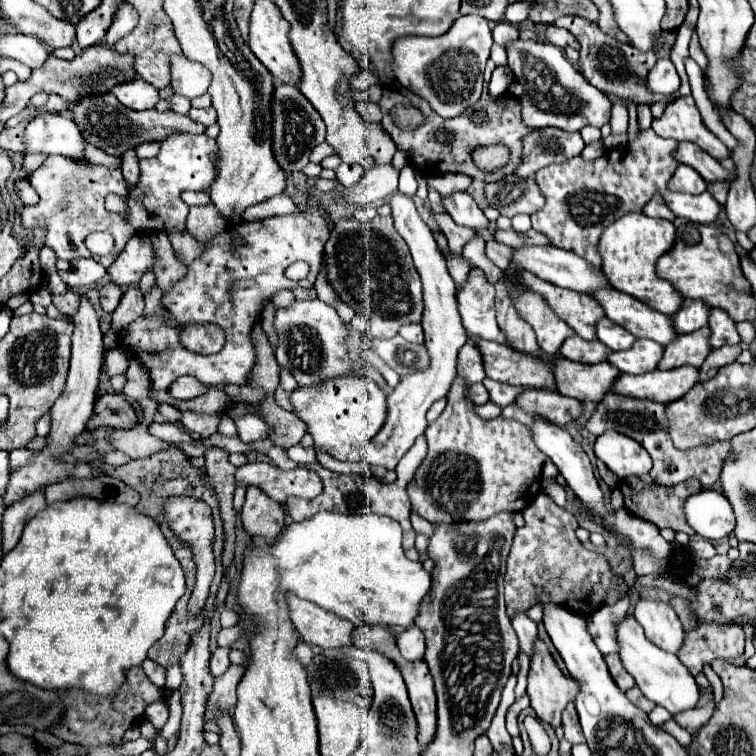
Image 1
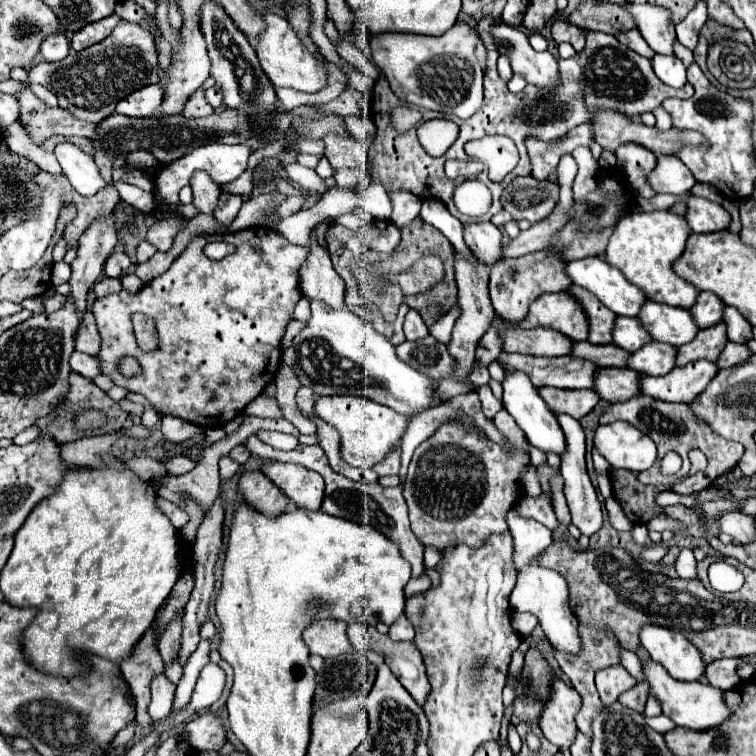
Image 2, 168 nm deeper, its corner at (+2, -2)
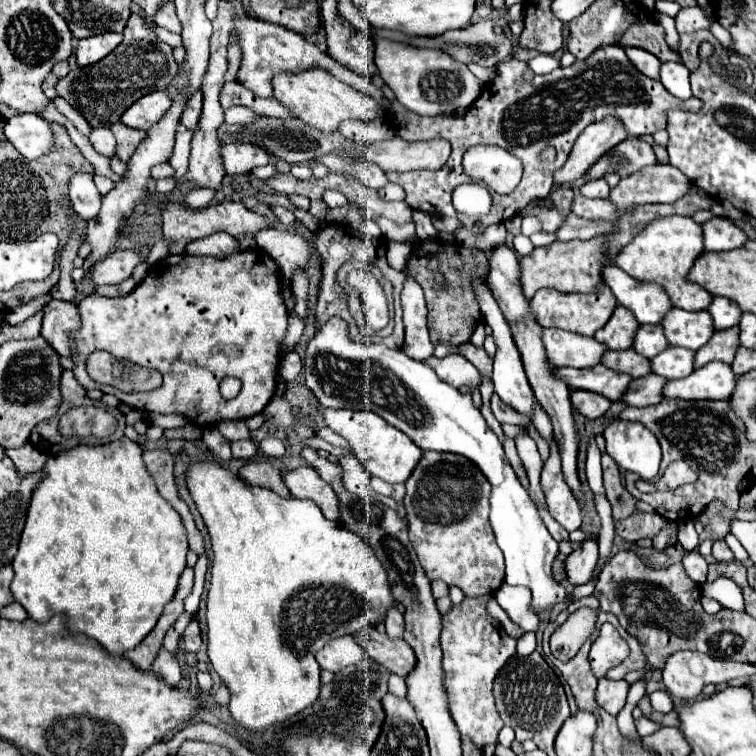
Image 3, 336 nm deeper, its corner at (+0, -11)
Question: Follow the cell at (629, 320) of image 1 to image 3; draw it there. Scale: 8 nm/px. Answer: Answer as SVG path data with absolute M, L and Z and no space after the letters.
M675 307L669 311L669 315L665 315L661 325L671 345L687 347L693 351L703 347L715 333L709 311L683 311Z

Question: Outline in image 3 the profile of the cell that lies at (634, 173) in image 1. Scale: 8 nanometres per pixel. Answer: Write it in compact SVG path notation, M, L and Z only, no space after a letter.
M711 219L703 223L705 231L705 249L707 251L731 251L743 247L749 237L745 235L743 229L733 225L729 219Z

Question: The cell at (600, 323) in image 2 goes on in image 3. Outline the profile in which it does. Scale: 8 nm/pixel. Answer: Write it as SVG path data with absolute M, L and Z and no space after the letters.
M619 305L611 315L611 319L607 321L607 325L601 331L597 331L595 339L599 343L605 343L609 349L629 349L633 345L633 337L637 329L639 323L633 311Z

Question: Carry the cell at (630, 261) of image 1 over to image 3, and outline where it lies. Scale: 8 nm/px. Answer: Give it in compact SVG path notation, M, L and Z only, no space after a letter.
M659 217L655 223L649 223L645 231L641 231L627 247L619 251L615 257L615 265L619 265L625 273L639 281L653 281L665 287L671 301L679 309L687 311L701 311L711 305L713 295L697 283L687 279L689 269L693 267L695 259L705 251L703 245L703 227L695 223L691 217Z

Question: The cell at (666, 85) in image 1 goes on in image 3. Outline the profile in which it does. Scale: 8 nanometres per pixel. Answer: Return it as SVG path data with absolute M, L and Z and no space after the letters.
M663 63L661 65L661 83L665 89L679 97L679 99L689 99L691 97L691 87L689 87L689 69L683 63Z

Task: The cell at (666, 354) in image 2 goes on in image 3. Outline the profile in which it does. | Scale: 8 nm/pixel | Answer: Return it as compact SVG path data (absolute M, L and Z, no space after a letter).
M667 347L663 353L651 359L653 373L667 377L667 379L681 379L693 373L695 351L685 347Z

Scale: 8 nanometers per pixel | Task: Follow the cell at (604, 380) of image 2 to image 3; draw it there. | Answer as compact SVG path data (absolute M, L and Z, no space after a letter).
M649 373L645 377L633 379L631 387L627 389L623 401L631 407L649 407L649 405L657 405L663 401L663 387L665 387L667 379Z

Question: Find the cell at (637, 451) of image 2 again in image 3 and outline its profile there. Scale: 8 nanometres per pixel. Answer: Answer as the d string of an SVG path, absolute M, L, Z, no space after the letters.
M615 419L605 429L607 453L615 463L625 469L639 473L645 481L653 479L661 463L661 447L653 431L643 423Z

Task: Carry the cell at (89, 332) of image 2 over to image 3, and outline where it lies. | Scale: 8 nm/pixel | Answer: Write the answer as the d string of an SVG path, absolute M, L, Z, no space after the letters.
M51 299L43 309L43 325L41 337L63 357L73 357L71 333L81 326L81 318L75 311L75 303Z

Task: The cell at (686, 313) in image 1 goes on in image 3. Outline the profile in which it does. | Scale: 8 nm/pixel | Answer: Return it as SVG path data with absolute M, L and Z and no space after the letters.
M715 297L711 307L709 307L709 313L713 315L715 329L729 329L729 327L739 323L743 311L731 299L727 299L727 297Z

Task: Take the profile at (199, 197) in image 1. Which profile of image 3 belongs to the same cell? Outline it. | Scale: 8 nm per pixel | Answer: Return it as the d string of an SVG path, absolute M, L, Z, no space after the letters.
M195 189L195 191L189 191L187 193L187 197L185 197L185 203L189 205L189 207L207 207L211 201L213 201L213 197L215 197L215 191L211 191L211 189Z

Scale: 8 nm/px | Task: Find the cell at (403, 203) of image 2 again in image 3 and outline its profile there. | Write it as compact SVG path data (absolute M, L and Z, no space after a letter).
M391 243L391 247L387 247L387 263L389 267L393 267L395 271L403 273L405 269L405 259L411 253L411 249L403 243Z

